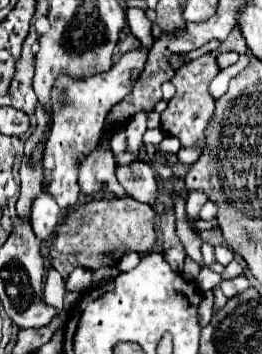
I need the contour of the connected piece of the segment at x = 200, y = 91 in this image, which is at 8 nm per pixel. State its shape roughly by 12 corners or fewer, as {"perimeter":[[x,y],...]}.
{"perimeter":[[214,54],[184,64],[160,128],[202,148],[214,114]]}

